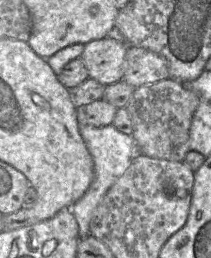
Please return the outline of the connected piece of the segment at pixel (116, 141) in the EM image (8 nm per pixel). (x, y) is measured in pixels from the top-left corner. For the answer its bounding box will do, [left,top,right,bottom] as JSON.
[71,124,136,239]

